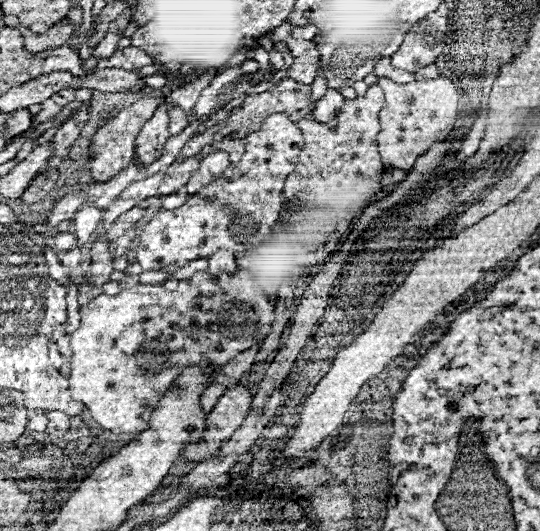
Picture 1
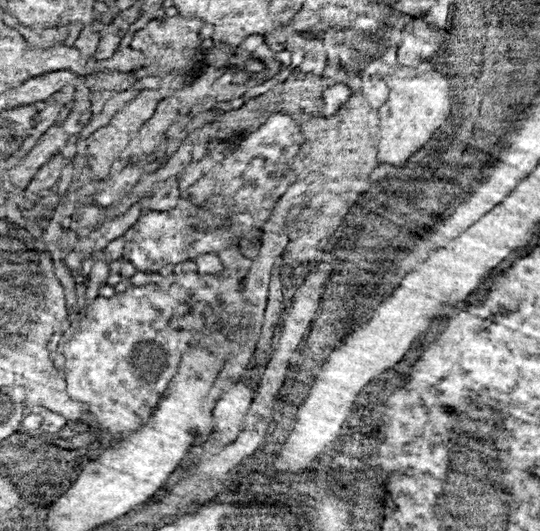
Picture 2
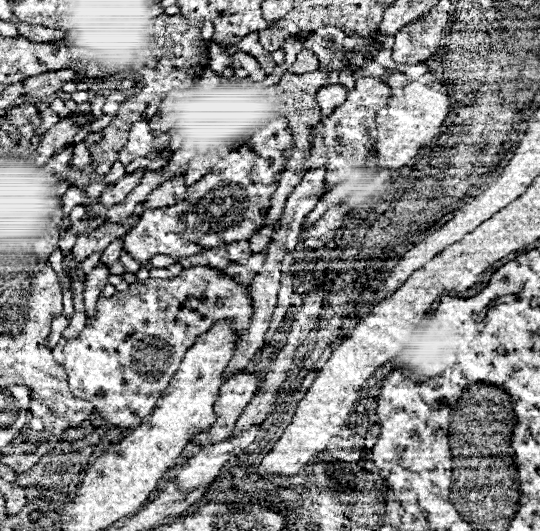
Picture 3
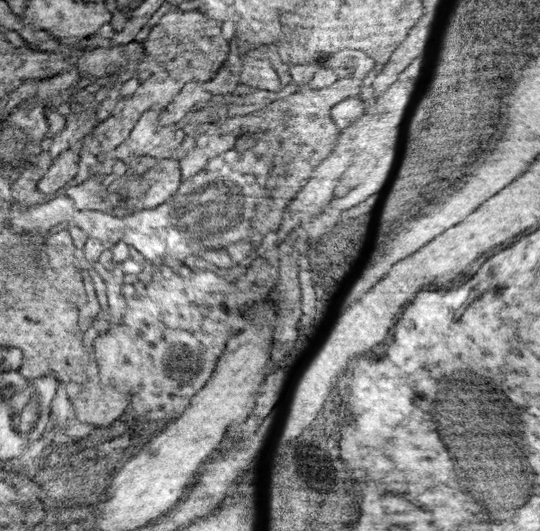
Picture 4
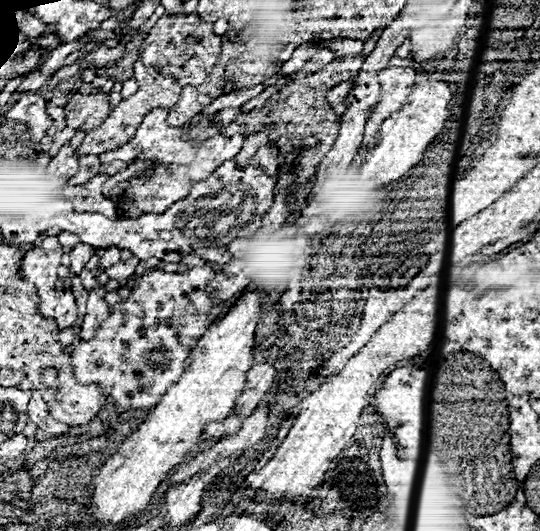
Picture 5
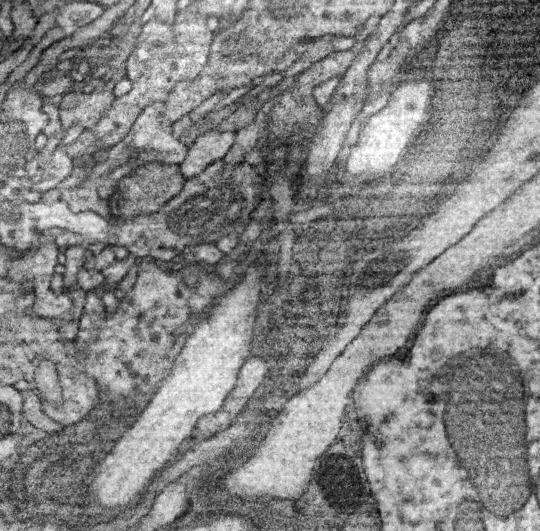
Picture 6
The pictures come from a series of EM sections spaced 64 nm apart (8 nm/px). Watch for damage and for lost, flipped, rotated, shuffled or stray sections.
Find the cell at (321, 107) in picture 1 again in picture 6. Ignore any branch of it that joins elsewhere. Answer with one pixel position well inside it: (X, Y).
(322, 94)

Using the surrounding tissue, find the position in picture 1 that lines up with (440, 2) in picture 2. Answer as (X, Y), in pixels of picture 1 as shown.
(439, 7)

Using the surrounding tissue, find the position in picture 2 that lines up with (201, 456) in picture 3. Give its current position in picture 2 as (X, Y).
(207, 459)

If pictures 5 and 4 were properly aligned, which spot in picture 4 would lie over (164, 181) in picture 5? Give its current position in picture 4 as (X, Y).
(155, 177)

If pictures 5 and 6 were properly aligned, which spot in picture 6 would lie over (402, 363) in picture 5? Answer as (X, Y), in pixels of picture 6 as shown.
(384, 359)

